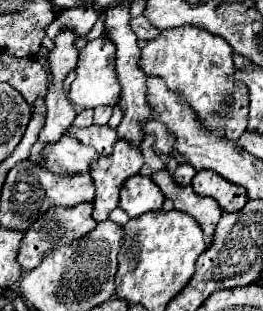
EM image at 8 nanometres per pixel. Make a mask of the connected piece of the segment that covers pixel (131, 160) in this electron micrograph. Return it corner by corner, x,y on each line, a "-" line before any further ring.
115,144
113,156
101,156
91,168
91,178
95,182
95,200
93,200
93,220
103,222
109,218
109,212
119,206
119,190
123,182
135,176
143,166
143,156
137,148
129,144

